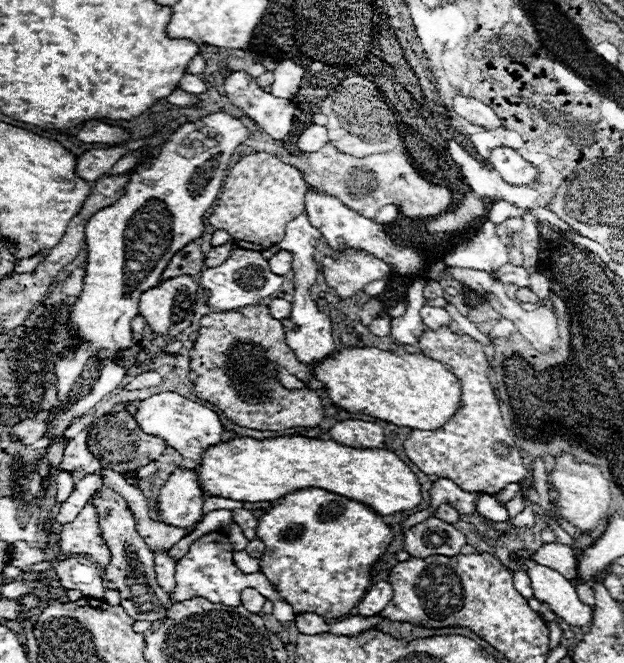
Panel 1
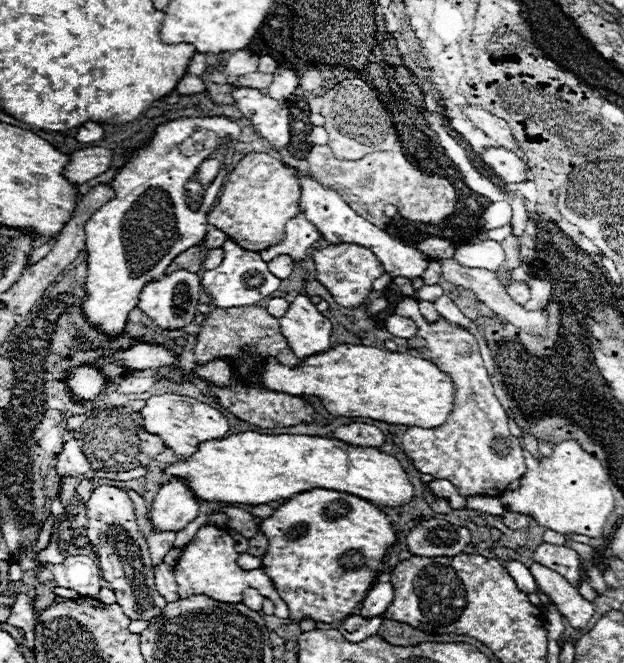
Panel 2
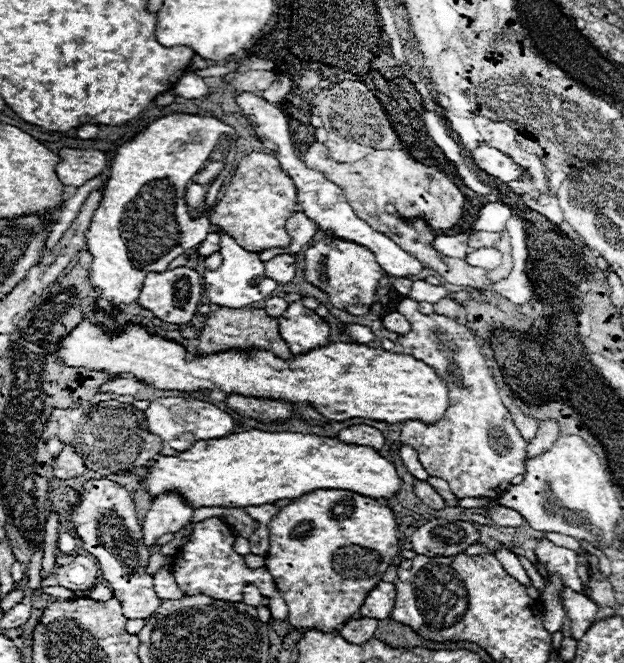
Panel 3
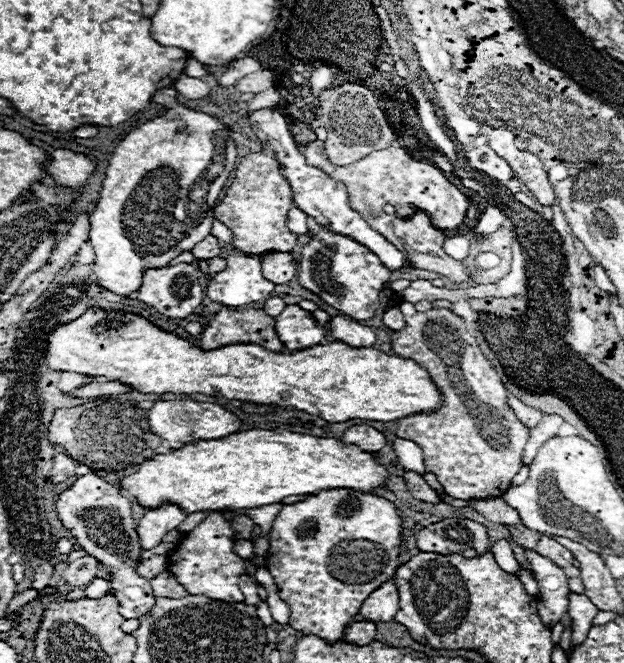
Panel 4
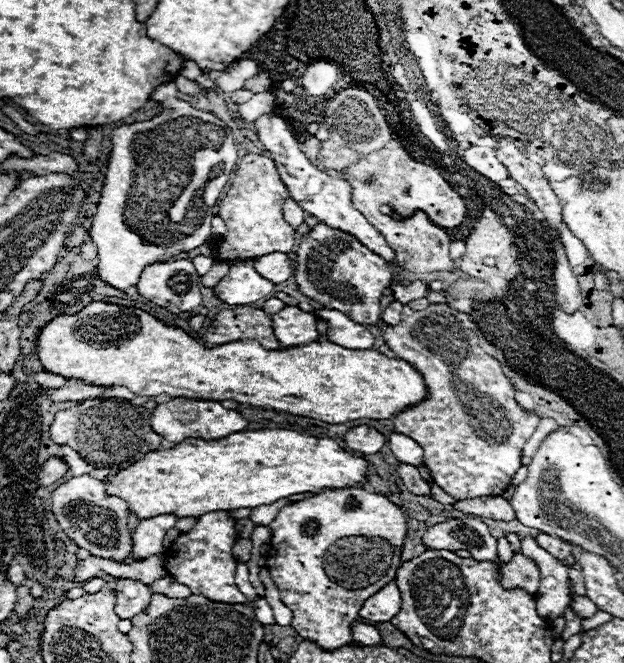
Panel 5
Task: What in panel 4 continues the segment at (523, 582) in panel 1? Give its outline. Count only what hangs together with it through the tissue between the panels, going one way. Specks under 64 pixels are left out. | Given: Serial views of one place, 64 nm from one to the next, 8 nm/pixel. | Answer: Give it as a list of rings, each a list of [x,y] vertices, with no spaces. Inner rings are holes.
[[[498,540],[494,546],[492,546],[492,554],[494,554],[494,558],[496,558],[496,562],[504,568],[504,570],[508,570],[510,574],[518,574],[518,562],[516,562],[516,558],[514,558],[514,554],[512,554],[512,548],[510,548],[510,542],[508,540]]]

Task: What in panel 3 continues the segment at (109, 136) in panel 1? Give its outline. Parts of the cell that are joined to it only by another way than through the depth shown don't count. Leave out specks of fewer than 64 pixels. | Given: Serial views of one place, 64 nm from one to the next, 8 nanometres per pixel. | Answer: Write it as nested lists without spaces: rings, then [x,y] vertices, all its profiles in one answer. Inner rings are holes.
[[[84,124],[84,126],[80,126],[76,130],[76,138],[80,138],[80,140],[94,140],[98,136],[98,130],[100,128],[96,124]]]

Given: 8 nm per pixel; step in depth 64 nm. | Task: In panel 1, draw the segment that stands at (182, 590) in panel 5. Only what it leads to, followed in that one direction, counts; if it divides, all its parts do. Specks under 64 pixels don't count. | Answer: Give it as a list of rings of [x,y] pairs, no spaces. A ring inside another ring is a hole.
[[[162,550],[162,552],[154,552],[154,564],[156,564],[158,584],[166,592],[172,592],[174,586],[176,586],[176,582],[174,582],[174,566],[176,566],[176,560],[170,558],[168,550]]]

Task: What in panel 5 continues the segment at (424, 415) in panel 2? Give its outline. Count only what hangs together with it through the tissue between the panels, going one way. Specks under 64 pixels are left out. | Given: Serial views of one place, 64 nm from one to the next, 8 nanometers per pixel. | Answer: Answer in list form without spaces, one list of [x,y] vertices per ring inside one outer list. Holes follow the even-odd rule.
[[[92,302],[74,316],[58,316],[48,322],[38,336],[38,356],[48,372],[60,374],[68,380],[86,380],[98,386],[124,386],[132,394],[146,398],[160,394],[172,396],[174,400],[158,404],[150,416],[152,430],[172,444],[186,438],[220,440],[232,432],[242,432],[248,422],[238,412],[226,410],[220,404],[222,400],[236,400],[238,404],[260,406],[264,410],[308,416],[328,424],[344,424],[358,418],[390,420],[398,412],[404,412],[428,398],[426,382],[412,364],[400,358],[388,358],[378,350],[350,350],[328,340],[286,350],[266,350],[256,340],[236,340],[206,348],[180,328],[166,326],[142,310],[104,302]]]

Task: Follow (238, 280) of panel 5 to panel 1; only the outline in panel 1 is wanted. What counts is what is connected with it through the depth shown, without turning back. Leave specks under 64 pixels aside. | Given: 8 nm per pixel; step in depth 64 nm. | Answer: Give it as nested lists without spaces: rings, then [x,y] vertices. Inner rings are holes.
[[[234,250],[234,254],[220,266],[216,268],[204,268],[198,284],[208,290],[208,298],[206,298],[206,306],[214,308],[216,312],[226,312],[226,310],[236,310],[236,308],[244,308],[244,306],[256,306],[260,300],[272,296],[274,292],[280,290],[282,286],[282,276],[276,276],[274,272],[270,272],[268,260],[260,254],[260,252],[248,252],[248,250]]]

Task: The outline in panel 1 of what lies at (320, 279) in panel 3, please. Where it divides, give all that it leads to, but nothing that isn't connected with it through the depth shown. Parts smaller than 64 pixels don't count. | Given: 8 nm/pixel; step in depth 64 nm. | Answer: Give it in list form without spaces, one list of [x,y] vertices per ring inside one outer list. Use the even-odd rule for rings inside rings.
[[[346,248],[344,254],[326,256],[322,260],[322,272],[328,286],[332,286],[340,298],[350,298],[360,292],[364,284],[386,278],[390,266],[376,256]]]

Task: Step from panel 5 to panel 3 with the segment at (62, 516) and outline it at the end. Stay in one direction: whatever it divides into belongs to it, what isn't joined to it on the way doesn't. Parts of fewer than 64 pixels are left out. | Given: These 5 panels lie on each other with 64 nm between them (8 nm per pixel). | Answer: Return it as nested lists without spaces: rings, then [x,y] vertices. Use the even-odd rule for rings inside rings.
[[[86,480],[82,488],[84,498],[72,510],[72,522],[84,542],[84,548],[96,556],[104,580],[110,582],[110,590],[122,604],[124,616],[128,616],[128,620],[150,618],[156,608],[160,608],[162,600],[154,592],[154,578],[146,574],[150,548],[144,544],[142,526],[138,524],[132,496],[126,488],[110,480]]]

